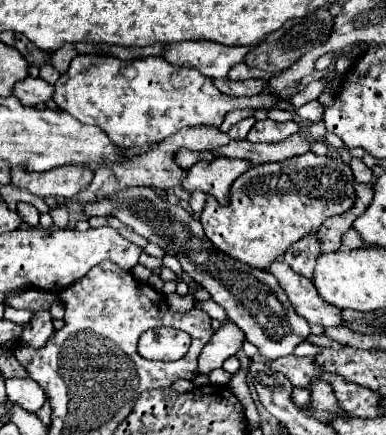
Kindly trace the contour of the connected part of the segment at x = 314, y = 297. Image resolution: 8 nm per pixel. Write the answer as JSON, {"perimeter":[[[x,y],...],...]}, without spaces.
{"perimeter":[[[274,262],[270,266],[270,274],[274,274],[286,292],[290,304],[294,310],[306,318],[310,324],[320,324],[320,326],[340,326],[340,308],[324,302],[312,280],[296,274],[286,262]]]}

